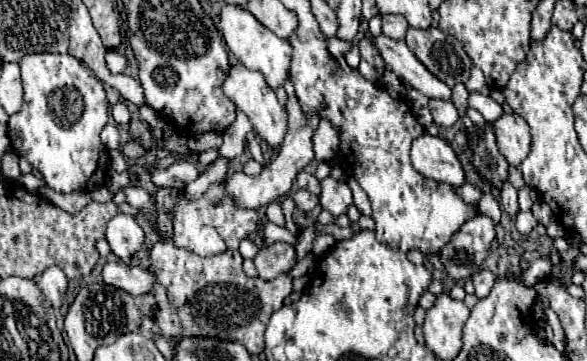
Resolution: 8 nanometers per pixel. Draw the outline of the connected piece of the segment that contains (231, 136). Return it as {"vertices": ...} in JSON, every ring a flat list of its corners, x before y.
{"vertices":[[238,109,236,111,236,121,222,133,224,143,220,147,220,155,228,157,228,159,236,159,244,153,244,143,246,143,246,135,252,131,252,123,250,119]]}

